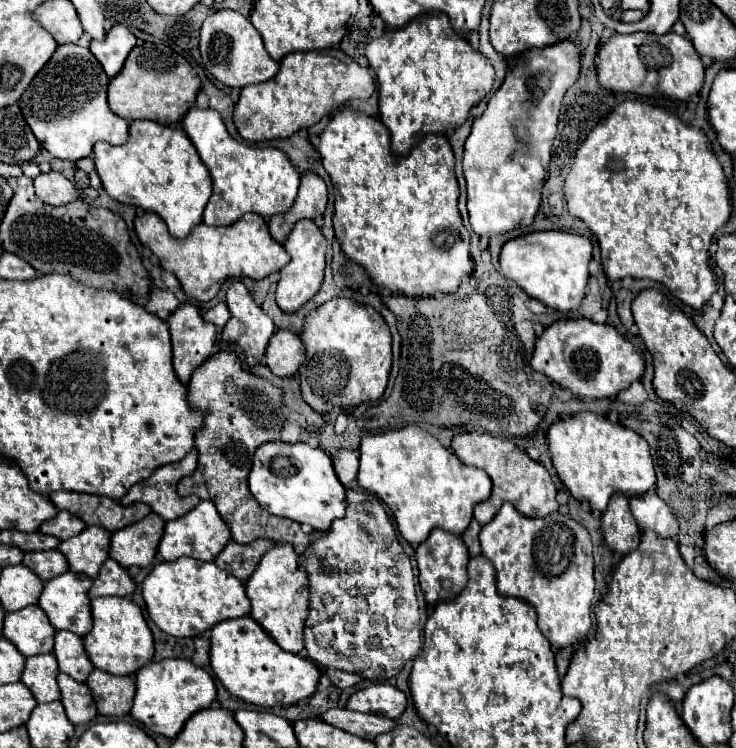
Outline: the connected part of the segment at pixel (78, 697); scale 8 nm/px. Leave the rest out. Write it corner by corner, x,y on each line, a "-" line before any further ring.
59,673
57,681
61,687
61,701
65,705
69,721
73,725
81,725
95,719
97,707
95,707
91,689
85,683
79,683
65,673

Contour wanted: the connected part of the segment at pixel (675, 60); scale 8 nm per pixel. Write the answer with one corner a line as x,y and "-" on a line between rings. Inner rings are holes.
669,31
667,35
655,33
631,33
619,35
615,33
609,41
605,41
599,51
599,83
615,93
637,93
637,95
667,95
671,99
685,101
691,95
699,93
703,87
705,67
693,47
693,43

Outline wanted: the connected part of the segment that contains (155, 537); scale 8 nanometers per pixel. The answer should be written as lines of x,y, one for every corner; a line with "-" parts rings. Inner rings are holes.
149,513
145,519
113,533
109,555
123,567
147,567
157,555
163,529
165,521
157,513

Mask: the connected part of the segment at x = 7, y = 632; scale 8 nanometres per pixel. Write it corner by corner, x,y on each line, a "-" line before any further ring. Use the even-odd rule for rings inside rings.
39,605
25,607
5,615
3,635
9,639
25,657
53,651
55,627

